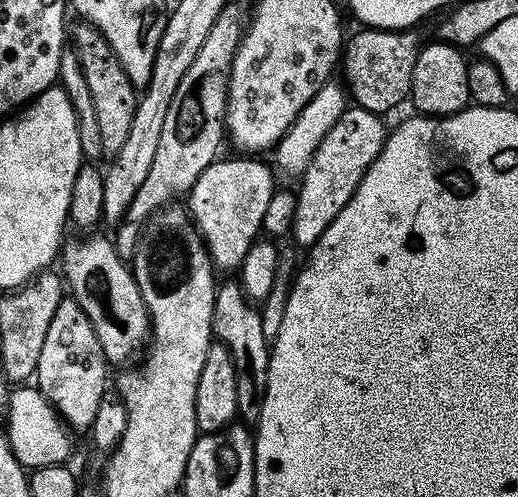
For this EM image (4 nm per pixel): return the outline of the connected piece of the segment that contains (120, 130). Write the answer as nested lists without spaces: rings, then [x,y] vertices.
[[[86,21],[76,22],[75,32],[70,32],[69,39],[73,44],[73,50],[77,61],[81,61],[81,73],[85,73],[85,85],[89,85],[89,94],[93,97],[93,109],[97,112],[97,126],[101,132],[101,145],[103,146],[104,156],[113,157],[117,149],[121,149],[121,144],[129,138],[129,128],[133,122],[133,113],[137,102],[137,88],[125,77],[125,69],[121,61],[117,61],[117,53],[105,41],[105,37],[91,23]]]

